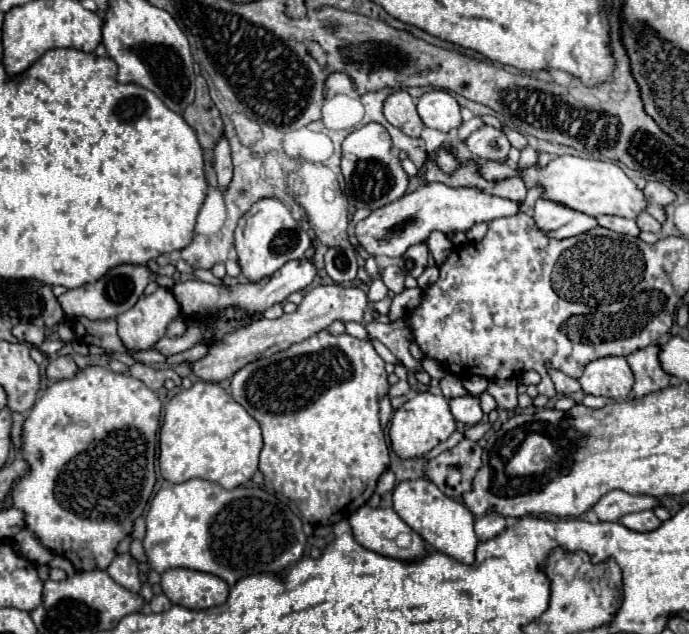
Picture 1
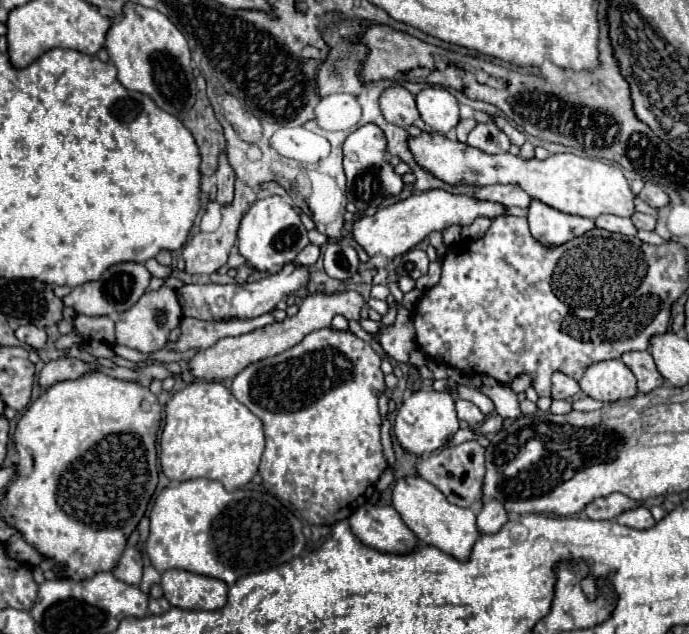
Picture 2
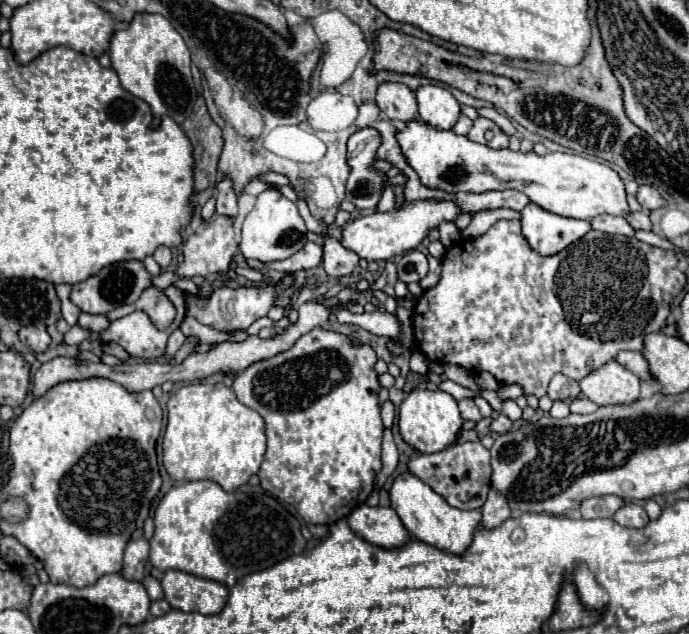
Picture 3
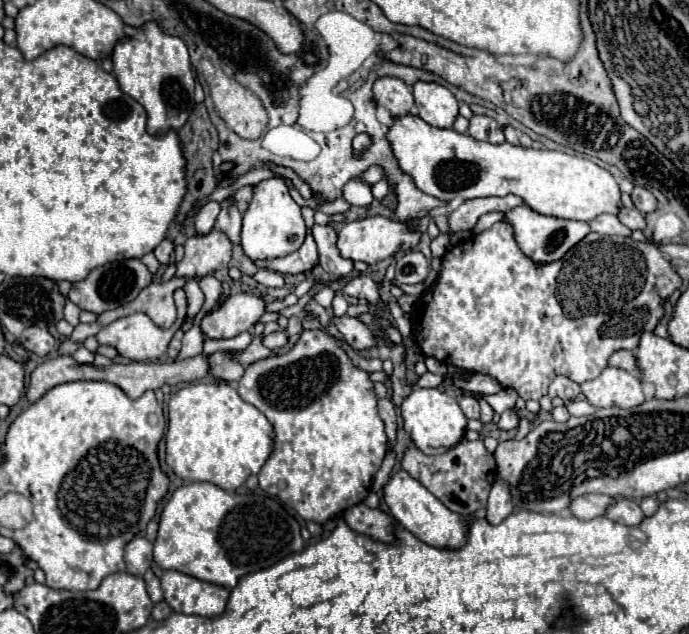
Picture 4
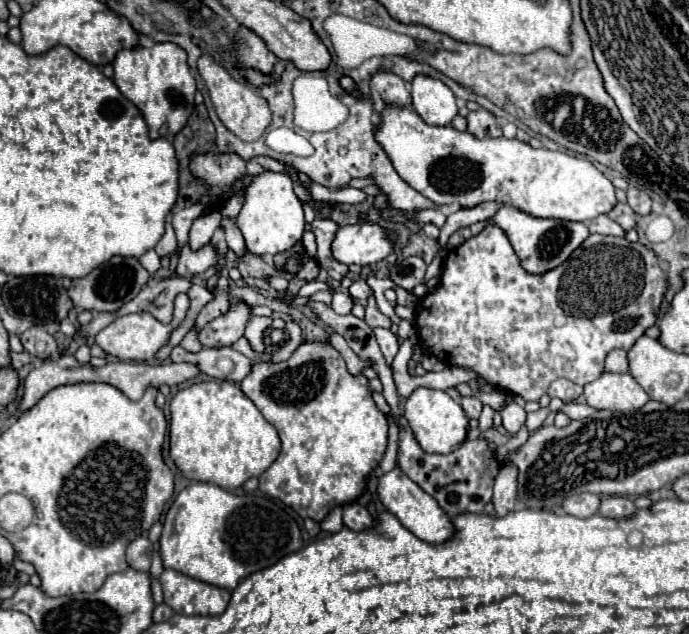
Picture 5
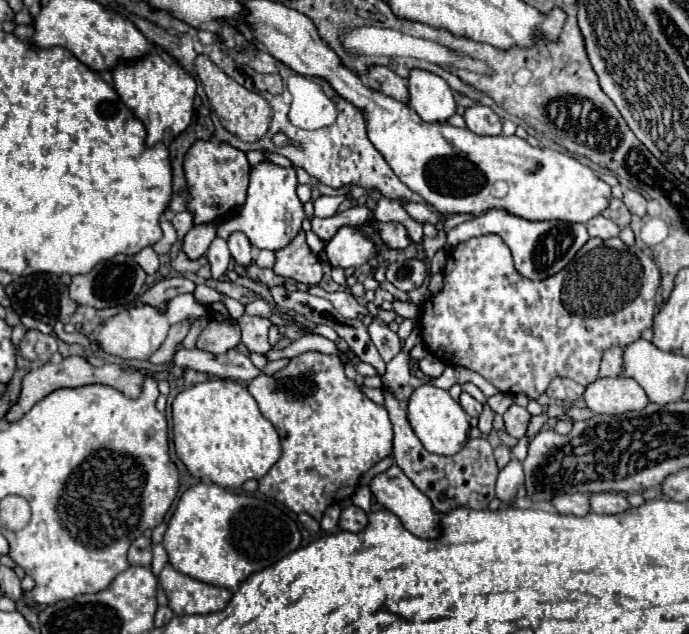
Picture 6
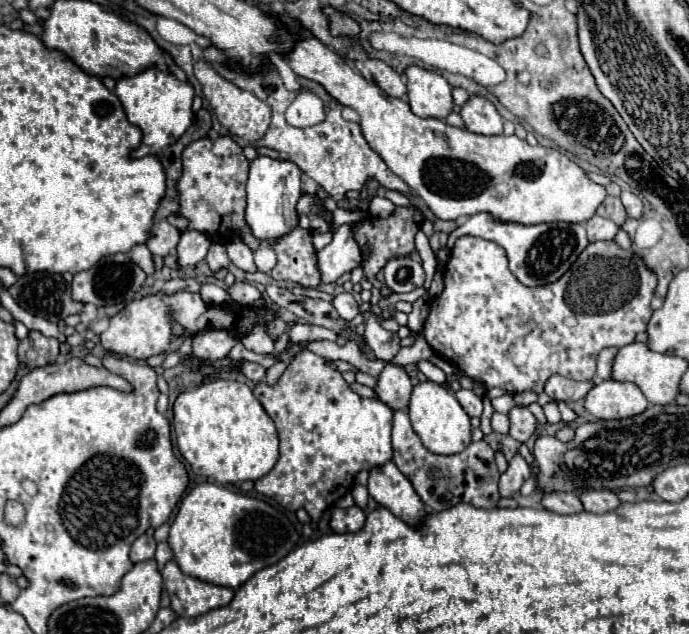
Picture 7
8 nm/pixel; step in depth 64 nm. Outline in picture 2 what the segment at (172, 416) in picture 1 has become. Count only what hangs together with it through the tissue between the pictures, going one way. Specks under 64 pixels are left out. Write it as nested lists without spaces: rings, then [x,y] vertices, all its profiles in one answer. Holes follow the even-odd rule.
[[[196,380],[168,400],[160,448],[162,472],[170,482],[208,478],[222,482],[228,490],[236,490],[258,472],[264,430],[260,418],[240,404],[224,384]]]

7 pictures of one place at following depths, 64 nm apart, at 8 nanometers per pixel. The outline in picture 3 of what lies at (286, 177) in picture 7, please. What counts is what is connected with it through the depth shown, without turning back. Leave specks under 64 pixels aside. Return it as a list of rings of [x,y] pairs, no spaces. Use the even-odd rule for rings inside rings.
[[[266,190],[258,196],[252,212],[244,218],[242,224],[242,240],[240,240],[240,252],[244,258],[254,258],[260,262],[274,262],[290,258],[294,252],[304,248],[308,242],[306,238],[306,224],[298,214],[298,208],[294,202],[280,196],[276,190]]]

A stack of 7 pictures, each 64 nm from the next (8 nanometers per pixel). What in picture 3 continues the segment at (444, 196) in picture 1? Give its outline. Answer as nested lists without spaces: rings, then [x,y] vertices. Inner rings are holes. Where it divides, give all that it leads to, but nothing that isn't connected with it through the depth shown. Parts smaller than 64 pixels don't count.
[[[414,200],[402,204],[394,212],[374,212],[370,216],[356,218],[344,226],[342,232],[342,244],[350,250],[354,250],[360,258],[372,260],[390,260],[392,256],[404,254],[408,250],[414,250],[432,228],[438,228],[440,222],[450,220],[454,222],[460,216],[460,206],[452,200]]]

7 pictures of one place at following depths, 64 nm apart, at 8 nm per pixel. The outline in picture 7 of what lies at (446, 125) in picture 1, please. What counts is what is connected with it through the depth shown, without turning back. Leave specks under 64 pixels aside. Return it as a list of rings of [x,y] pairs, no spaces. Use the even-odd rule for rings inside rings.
[[[418,66],[406,68],[408,104],[416,116],[444,120],[452,112],[452,86],[436,72]]]

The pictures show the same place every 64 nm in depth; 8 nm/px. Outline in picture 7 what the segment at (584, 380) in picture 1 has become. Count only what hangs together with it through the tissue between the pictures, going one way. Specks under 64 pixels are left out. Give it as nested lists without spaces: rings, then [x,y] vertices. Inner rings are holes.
[[[604,380],[586,394],[586,410],[596,418],[628,418],[644,412],[648,400],[632,382]]]

